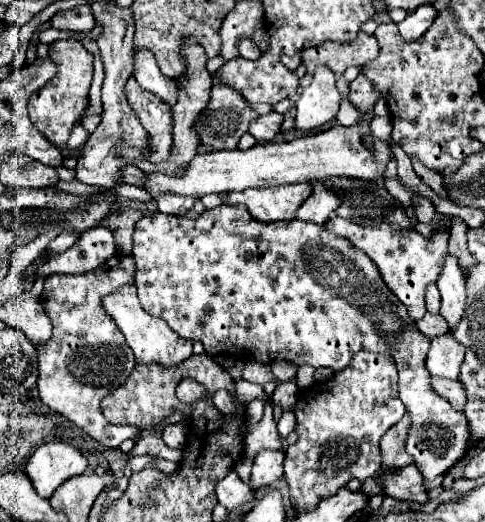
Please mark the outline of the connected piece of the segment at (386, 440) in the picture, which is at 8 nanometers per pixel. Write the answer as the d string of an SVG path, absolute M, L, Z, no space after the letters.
M403 416L391 430L385 432L385 436L381 438L381 472L389 472L389 470L399 470L407 464L411 464L411 456L405 452L405 442L407 442L407 428L411 428L411 416Z

